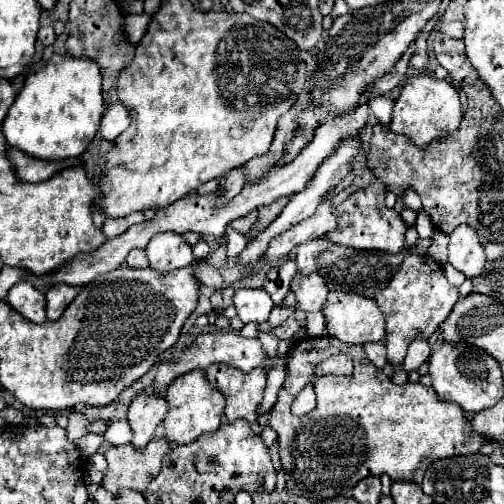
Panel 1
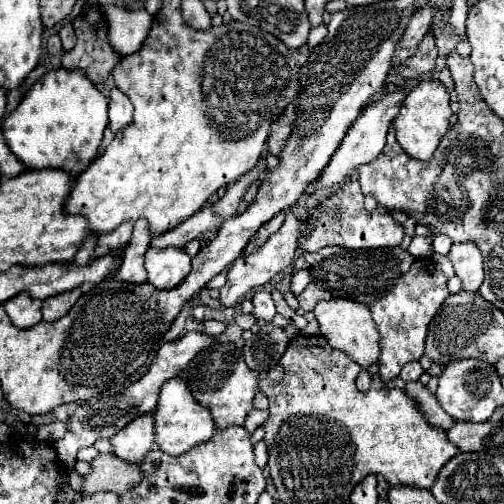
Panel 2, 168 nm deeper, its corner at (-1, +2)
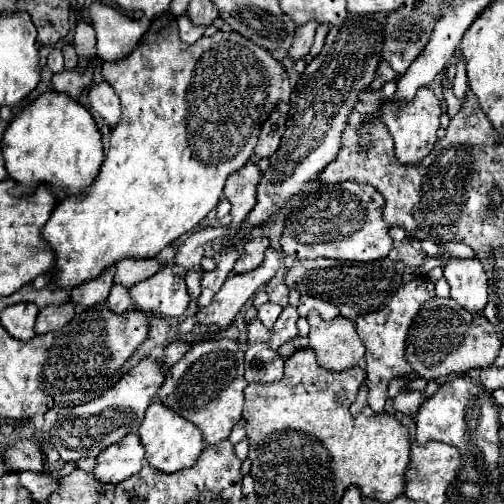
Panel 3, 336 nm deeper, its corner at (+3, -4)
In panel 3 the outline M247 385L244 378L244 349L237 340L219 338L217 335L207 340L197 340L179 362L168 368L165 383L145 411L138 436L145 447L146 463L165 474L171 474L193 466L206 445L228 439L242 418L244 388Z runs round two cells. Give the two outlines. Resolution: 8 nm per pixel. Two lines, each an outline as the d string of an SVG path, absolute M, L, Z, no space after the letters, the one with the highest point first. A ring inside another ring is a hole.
M216 335L207 340L197 340L179 362L168 368L165 383L154 399L193 422L205 437L206 445L212 445L228 439L241 420L247 385L243 347L237 340Z
M156 399L145 411L142 424L138 428L138 436L145 447L146 463L165 474L193 466L201 451L206 447L205 437L198 426L186 418L178 416L177 412Z

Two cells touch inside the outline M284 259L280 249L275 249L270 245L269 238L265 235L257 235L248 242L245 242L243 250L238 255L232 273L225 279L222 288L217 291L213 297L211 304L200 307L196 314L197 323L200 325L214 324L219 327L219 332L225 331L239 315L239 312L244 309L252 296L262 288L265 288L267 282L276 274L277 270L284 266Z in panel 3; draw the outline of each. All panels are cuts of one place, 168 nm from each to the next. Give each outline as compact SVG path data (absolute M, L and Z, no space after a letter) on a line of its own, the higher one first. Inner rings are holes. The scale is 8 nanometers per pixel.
M263 234L257 235L245 242L243 250L238 255L238 260L236 260L234 267L232 267L232 273L241 274L257 268L261 261L264 260L264 254L269 245L269 238Z
M269 245L266 248L265 258L261 261L261 264L254 268L250 272L244 272L241 274L230 273L229 277L225 279L222 288L217 291L213 297L211 304L200 307L196 314L197 323L200 325L214 324L219 327L219 332L225 331L239 315L239 312L244 309L248 302L252 299L252 296L262 288L265 288L267 282L271 280L276 274L277 270L284 266L284 262L281 262L281 258L284 259L280 249L275 249Z

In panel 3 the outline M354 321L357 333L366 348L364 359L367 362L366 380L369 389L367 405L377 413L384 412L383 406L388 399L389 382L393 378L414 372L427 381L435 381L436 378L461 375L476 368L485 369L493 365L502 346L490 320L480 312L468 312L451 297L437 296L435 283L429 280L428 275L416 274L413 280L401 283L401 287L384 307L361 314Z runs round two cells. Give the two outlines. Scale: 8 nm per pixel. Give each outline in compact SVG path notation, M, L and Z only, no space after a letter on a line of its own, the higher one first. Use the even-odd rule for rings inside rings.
M416 274L413 280L401 283L394 296L388 303L377 311L367 312L357 316L355 326L357 333L366 348L364 359L367 362L366 374L368 381L367 405L377 413L383 413L388 399L389 382L393 378L413 373L413 368L406 355L408 332L416 319L417 314L425 303L429 303L435 297L435 283L429 280L428 275Z
M435 295L422 306L408 332L406 355L414 373L427 381L493 365L501 350L496 329L480 312L468 312L451 297Z

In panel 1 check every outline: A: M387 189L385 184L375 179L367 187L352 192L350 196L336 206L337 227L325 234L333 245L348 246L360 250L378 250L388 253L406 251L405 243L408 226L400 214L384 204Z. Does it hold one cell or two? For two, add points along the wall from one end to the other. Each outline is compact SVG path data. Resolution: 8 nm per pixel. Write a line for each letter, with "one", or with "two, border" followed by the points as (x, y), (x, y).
A: one

